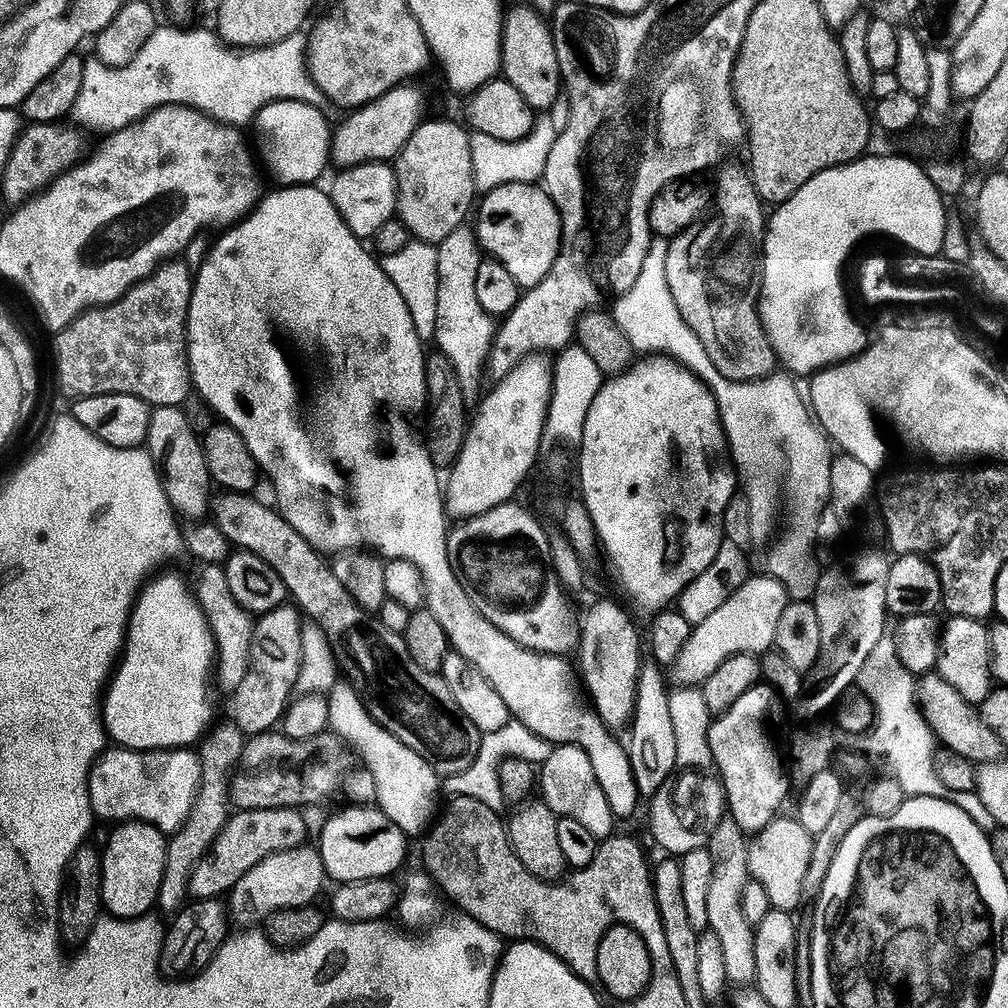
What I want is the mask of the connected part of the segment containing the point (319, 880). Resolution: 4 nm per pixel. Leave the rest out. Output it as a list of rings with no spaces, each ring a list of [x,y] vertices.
[[[301,846],[282,850],[278,854],[270,854],[258,862],[258,866],[250,866],[242,878],[232,887],[230,893],[230,916],[240,926],[248,926],[252,920],[252,912],[269,914],[283,908],[307,908],[312,900],[324,888],[326,873],[320,857],[319,847]]]

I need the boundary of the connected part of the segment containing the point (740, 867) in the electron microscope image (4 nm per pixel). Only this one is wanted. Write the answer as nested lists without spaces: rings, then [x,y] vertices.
[[[725,814],[716,829],[709,834],[706,845],[710,862],[714,862],[714,871],[710,873],[710,891],[706,897],[708,928],[718,938],[718,946],[722,946],[726,978],[736,986],[751,985],[756,978],[754,928],[746,922],[746,914],[742,914],[742,890],[750,879],[748,842],[749,837],[740,829],[738,822],[734,822],[731,814]]]

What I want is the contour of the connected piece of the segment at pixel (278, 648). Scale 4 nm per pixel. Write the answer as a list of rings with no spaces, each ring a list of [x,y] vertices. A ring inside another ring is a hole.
[[[281,606],[265,612],[255,621],[248,669],[230,696],[231,719],[245,734],[267,732],[281,723],[294,696],[292,687],[296,688],[299,681],[299,666],[305,663],[302,658],[301,627],[301,613],[292,606]]]

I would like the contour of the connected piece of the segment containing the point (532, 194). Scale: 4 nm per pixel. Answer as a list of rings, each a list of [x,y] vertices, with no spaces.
[[[510,182],[483,193],[479,197],[474,220],[475,216],[476,243],[491,259],[506,266],[510,278],[514,278],[514,282],[519,284],[521,289],[532,288],[538,282],[542,282],[542,278],[546,278],[550,266],[554,266],[554,258],[560,253],[560,209],[557,201],[552,200],[539,183]]]

